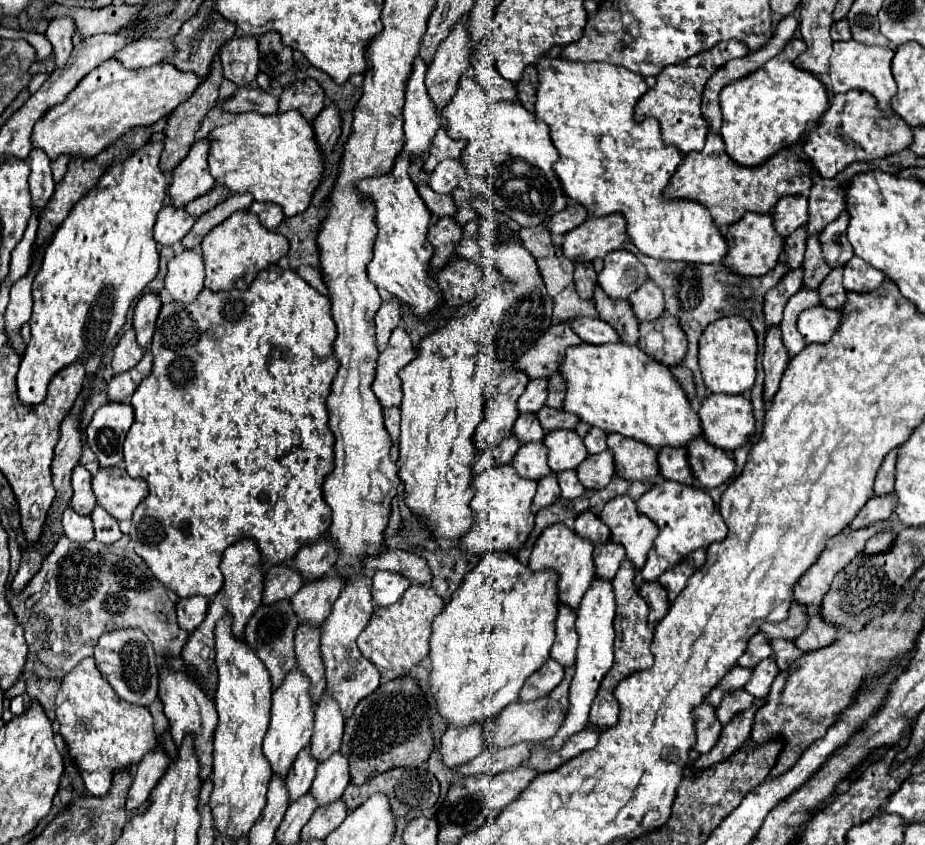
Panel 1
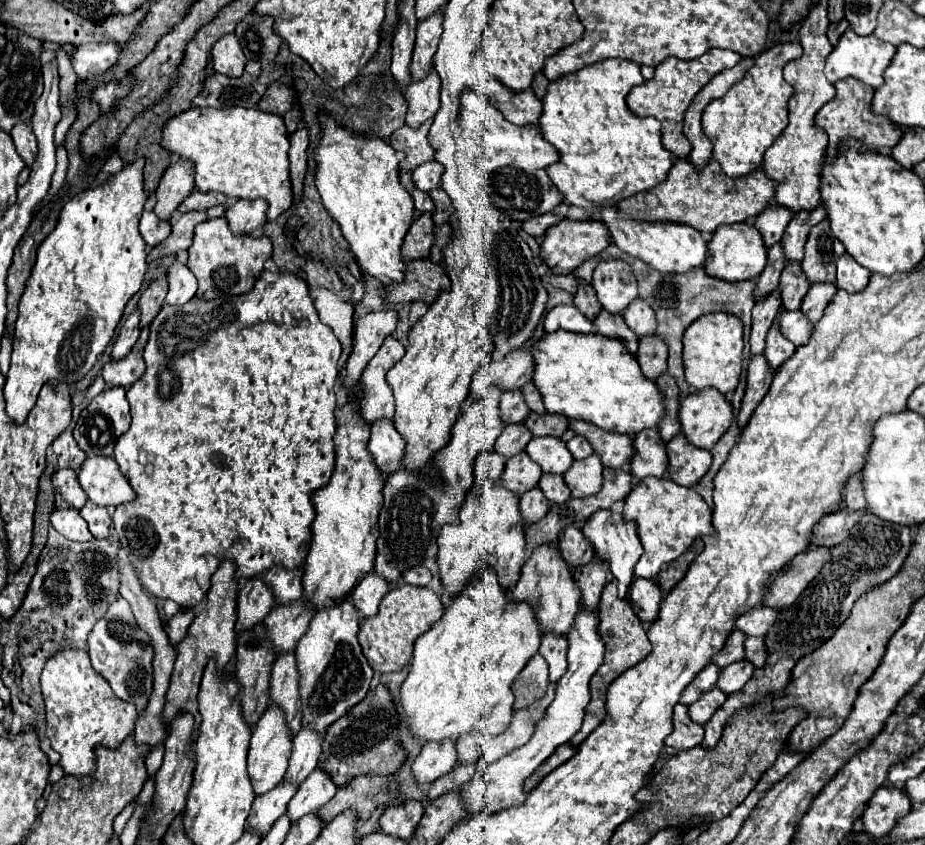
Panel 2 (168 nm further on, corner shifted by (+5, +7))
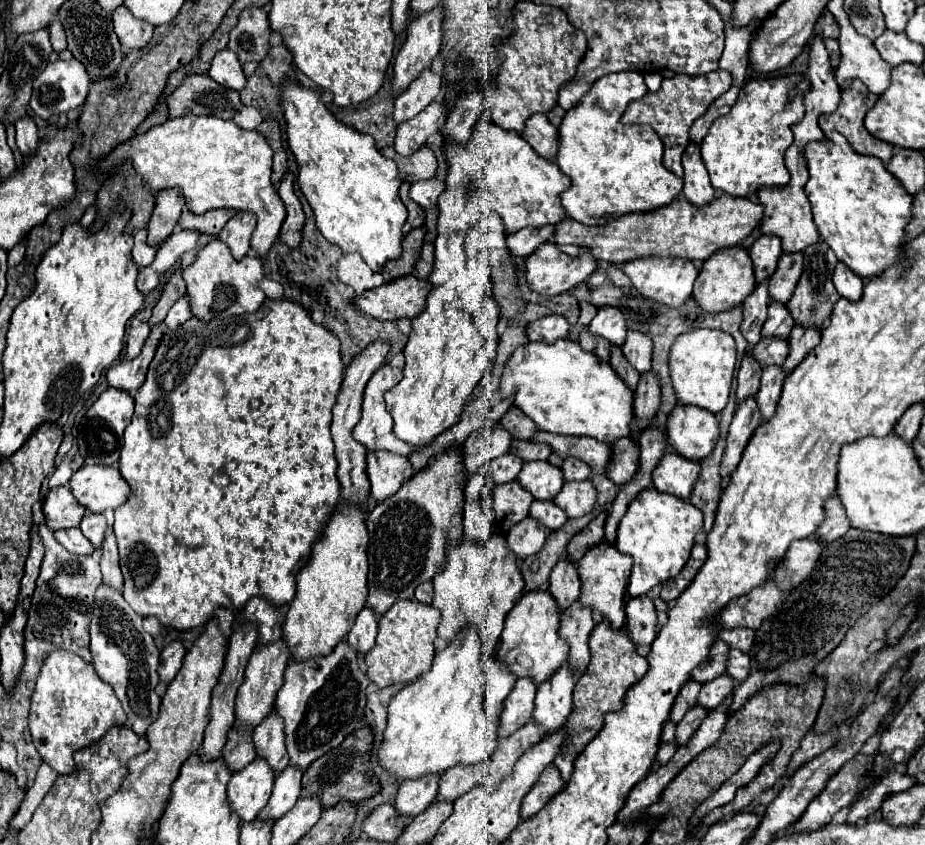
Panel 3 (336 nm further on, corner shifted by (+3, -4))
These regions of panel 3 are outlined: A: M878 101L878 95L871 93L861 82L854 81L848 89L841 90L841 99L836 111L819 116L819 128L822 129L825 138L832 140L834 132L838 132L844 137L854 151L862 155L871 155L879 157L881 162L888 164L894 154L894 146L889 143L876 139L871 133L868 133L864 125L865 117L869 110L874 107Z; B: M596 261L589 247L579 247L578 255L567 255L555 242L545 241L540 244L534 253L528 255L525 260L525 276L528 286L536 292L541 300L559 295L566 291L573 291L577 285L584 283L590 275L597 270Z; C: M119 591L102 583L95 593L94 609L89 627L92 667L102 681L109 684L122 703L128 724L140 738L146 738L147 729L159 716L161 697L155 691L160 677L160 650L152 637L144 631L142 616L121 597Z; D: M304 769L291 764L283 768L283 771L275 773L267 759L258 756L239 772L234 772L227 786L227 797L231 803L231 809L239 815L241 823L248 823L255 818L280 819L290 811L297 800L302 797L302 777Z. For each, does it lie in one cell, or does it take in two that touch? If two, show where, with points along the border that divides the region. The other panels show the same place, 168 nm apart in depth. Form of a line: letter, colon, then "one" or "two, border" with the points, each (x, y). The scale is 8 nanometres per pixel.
A: one
B: one
C: one
D: two, border (278, 773), (271, 787), (270, 797), (266, 805), (258, 813), (258, 817)

